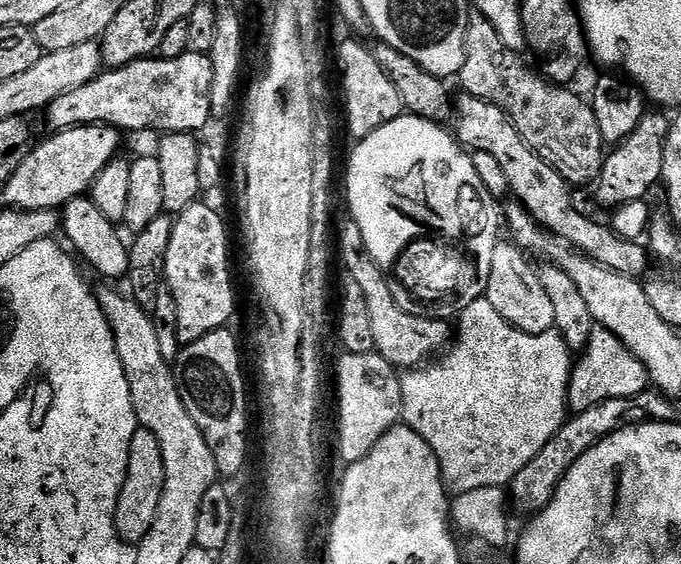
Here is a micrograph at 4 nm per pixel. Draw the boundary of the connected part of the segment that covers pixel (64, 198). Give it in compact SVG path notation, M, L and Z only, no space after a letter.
M84 124L81 128L67 128L64 132L52 132L49 140L44 140L33 147L32 152L24 159L22 166L3 185L4 200L9 209L29 212L30 210L63 209L72 200L79 200L91 189L92 183L106 170L112 160L117 159L120 148L121 129L110 128L103 124Z

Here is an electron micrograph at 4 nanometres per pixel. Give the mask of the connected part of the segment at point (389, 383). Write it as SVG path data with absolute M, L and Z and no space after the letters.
M375 351L354 354L344 352L336 364L336 388L340 391L340 456L345 465L358 462L374 450L374 446L391 428L401 423L401 373Z

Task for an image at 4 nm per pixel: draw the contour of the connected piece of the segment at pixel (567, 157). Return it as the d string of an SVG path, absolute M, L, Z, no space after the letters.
M473 11L468 17L468 29L466 30L466 58L462 62L462 70L458 77L463 91L474 98L482 98L498 110L502 110L510 118L510 122L522 134L526 146L538 154L562 178L567 180L572 186L592 186L600 179L600 171L603 170L604 157L606 155L606 145L602 138L602 130L598 130L598 118L594 118L594 110L587 99L575 96L568 86L557 86L547 79L541 78L535 71L531 72L523 64L521 53L510 50L506 42L502 42L502 37L494 26L490 26L490 18L486 18L481 12Z

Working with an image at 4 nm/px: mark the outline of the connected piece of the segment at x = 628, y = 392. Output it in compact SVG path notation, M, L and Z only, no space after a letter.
M602 327L590 334L590 342L579 353L572 365L572 376L568 379L568 407L573 413L585 412L602 402L610 402L614 398L634 400L643 392L649 391L648 371L620 339L610 330Z

